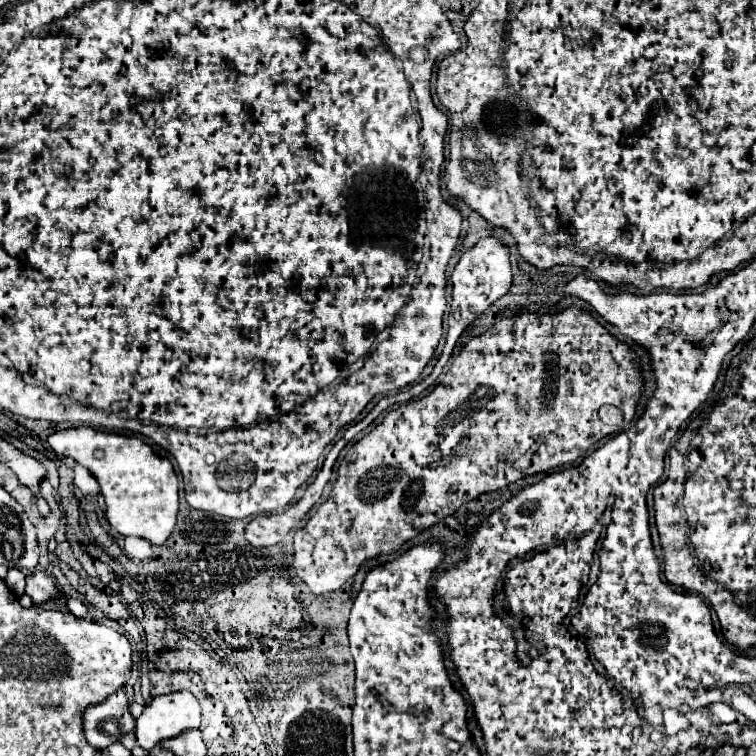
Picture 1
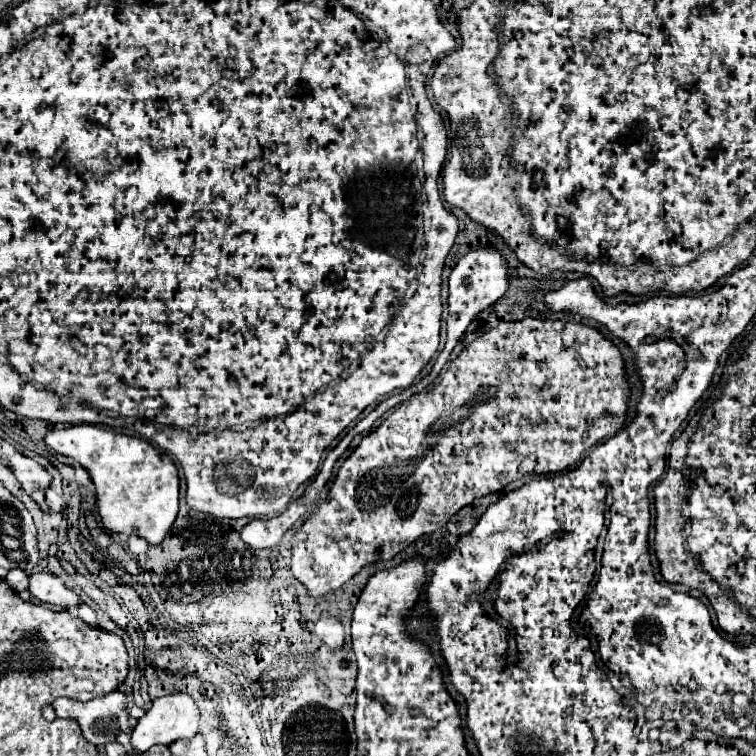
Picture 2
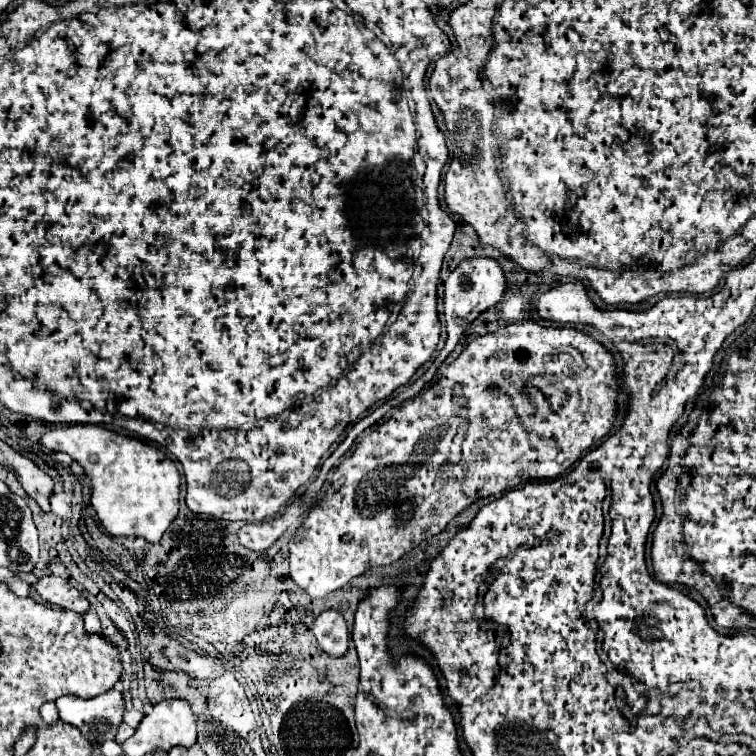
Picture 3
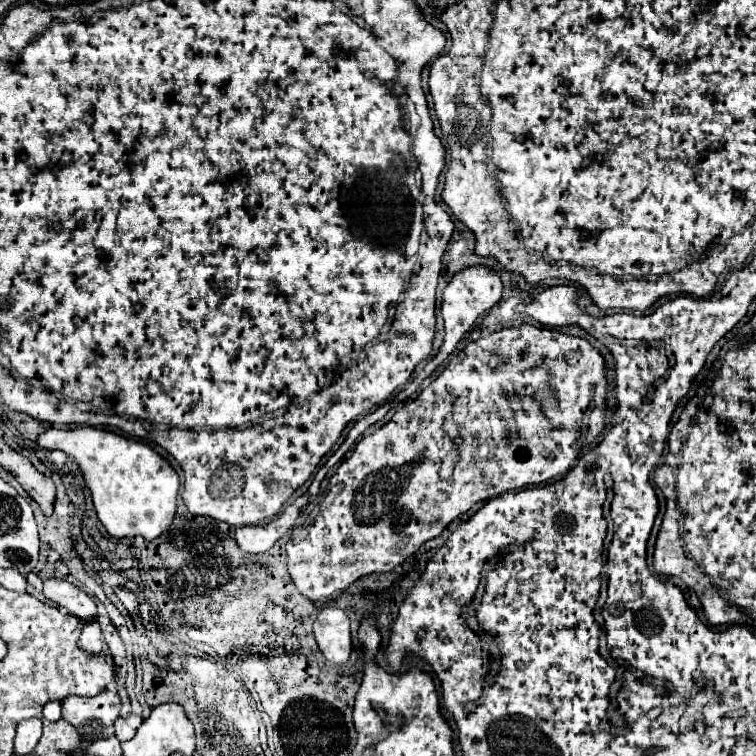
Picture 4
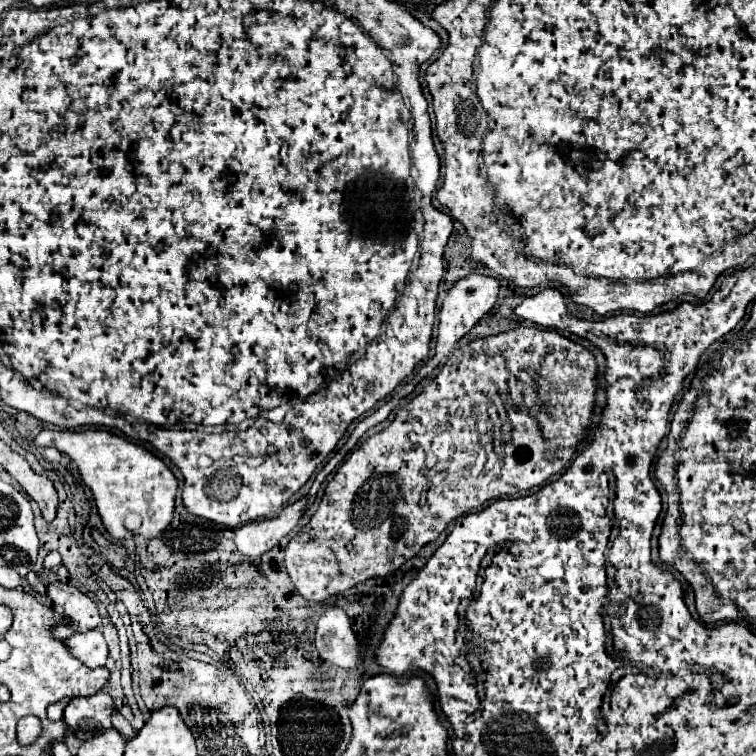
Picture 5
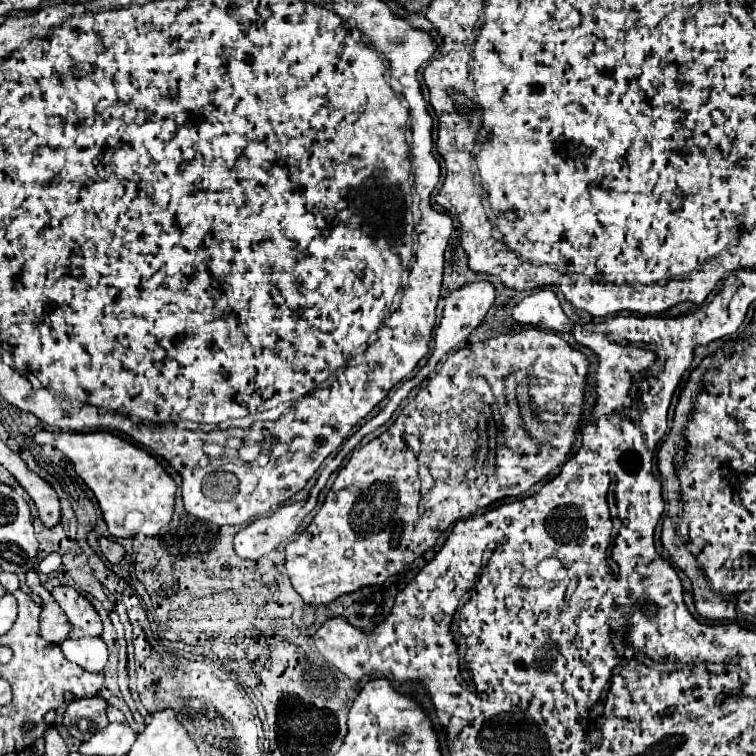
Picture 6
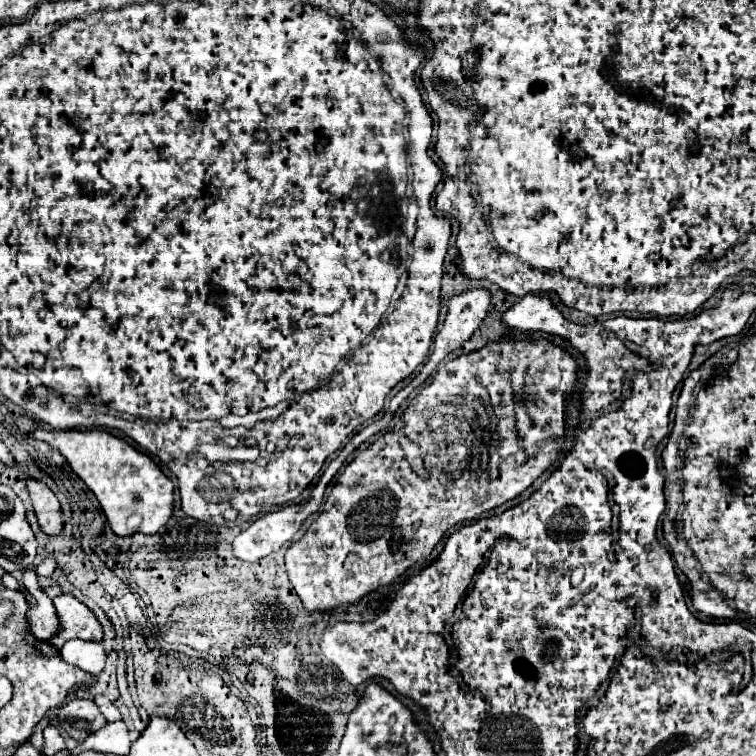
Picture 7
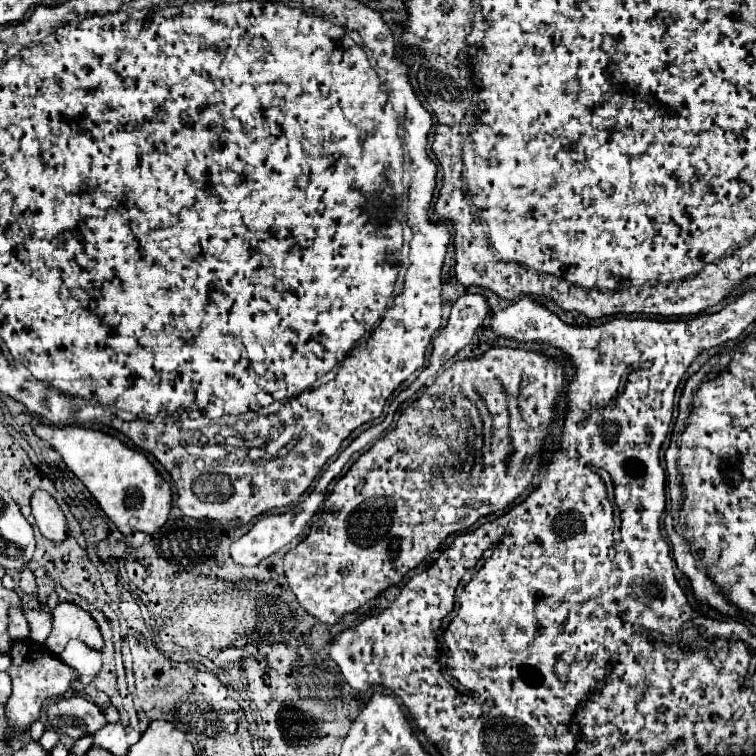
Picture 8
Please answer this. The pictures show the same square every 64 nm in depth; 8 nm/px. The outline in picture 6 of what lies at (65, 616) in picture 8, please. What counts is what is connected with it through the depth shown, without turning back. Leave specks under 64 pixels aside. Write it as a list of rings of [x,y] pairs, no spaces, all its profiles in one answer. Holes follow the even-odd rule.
[[[58,586],[52,590],[54,600],[64,610],[72,630],[66,638],[84,638],[84,636],[100,636],[102,634],[102,620],[94,606],[74,588]]]

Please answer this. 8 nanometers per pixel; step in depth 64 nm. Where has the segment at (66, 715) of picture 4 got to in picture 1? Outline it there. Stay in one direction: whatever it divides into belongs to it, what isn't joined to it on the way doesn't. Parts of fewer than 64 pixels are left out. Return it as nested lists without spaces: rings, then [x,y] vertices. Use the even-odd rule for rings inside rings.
[[[122,690],[110,694],[104,702],[86,708],[84,716],[84,736],[88,744],[98,750],[120,740],[122,734],[134,730],[136,722],[128,710],[128,700]]]

